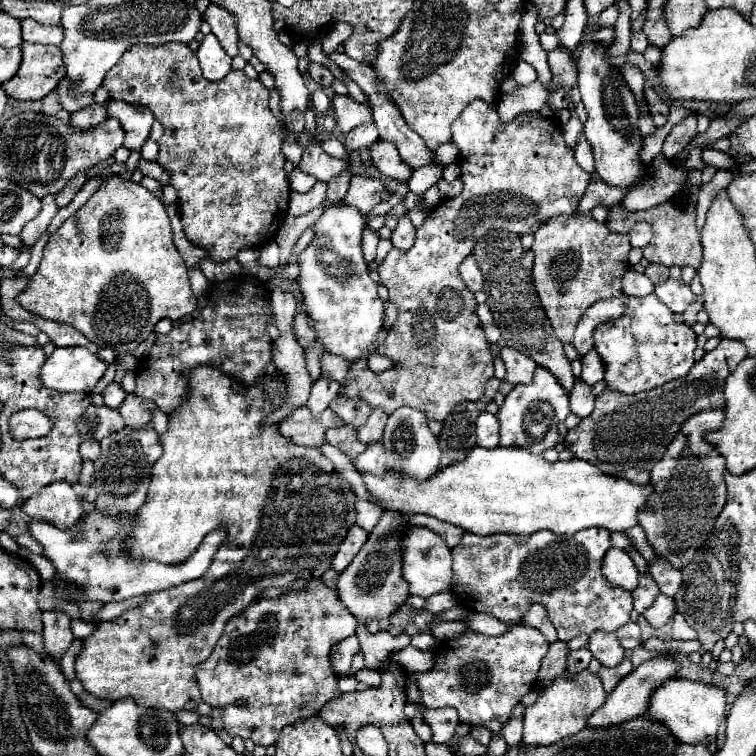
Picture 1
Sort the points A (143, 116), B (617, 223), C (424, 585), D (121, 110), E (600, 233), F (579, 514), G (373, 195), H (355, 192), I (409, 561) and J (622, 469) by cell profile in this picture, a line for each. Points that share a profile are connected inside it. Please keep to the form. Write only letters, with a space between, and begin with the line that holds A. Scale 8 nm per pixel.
A D
B
C I
E
F
G H
J

